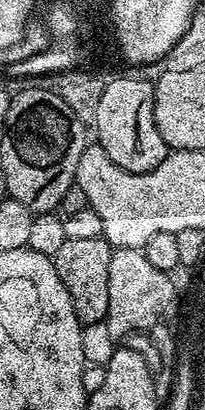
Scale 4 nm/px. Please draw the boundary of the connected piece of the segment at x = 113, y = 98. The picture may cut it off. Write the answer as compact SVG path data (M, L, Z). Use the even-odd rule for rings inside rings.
M142 77L136 79L112 79L106 82L103 98L99 101L99 113L95 130L96 142L123 169L131 173L143 173L155 169L164 161L167 148L155 125L153 112L154 84Z

